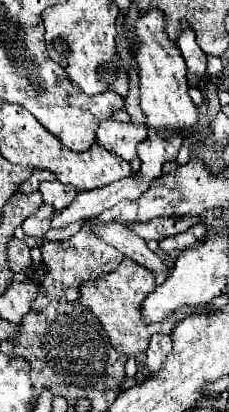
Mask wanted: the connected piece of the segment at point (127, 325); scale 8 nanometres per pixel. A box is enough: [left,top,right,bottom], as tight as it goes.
[80,259,204,357]

